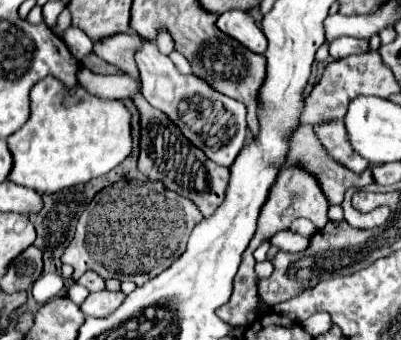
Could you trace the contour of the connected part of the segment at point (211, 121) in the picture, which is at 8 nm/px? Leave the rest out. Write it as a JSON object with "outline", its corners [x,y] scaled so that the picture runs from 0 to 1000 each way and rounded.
{"outline":[[[359,124],[349,153],[339,153],[339,188],[354,224],[354,276],[359,288],[404,324],[449,388],[499,435],[529,476],[549,488],[579,488],[594,447],[608,429],[613,394],[613,318],[584,288],[569,288],[539,271],[514,235],[494,229],[489,218],[454,224],[429,176],[394,153],[389,129]]]}

